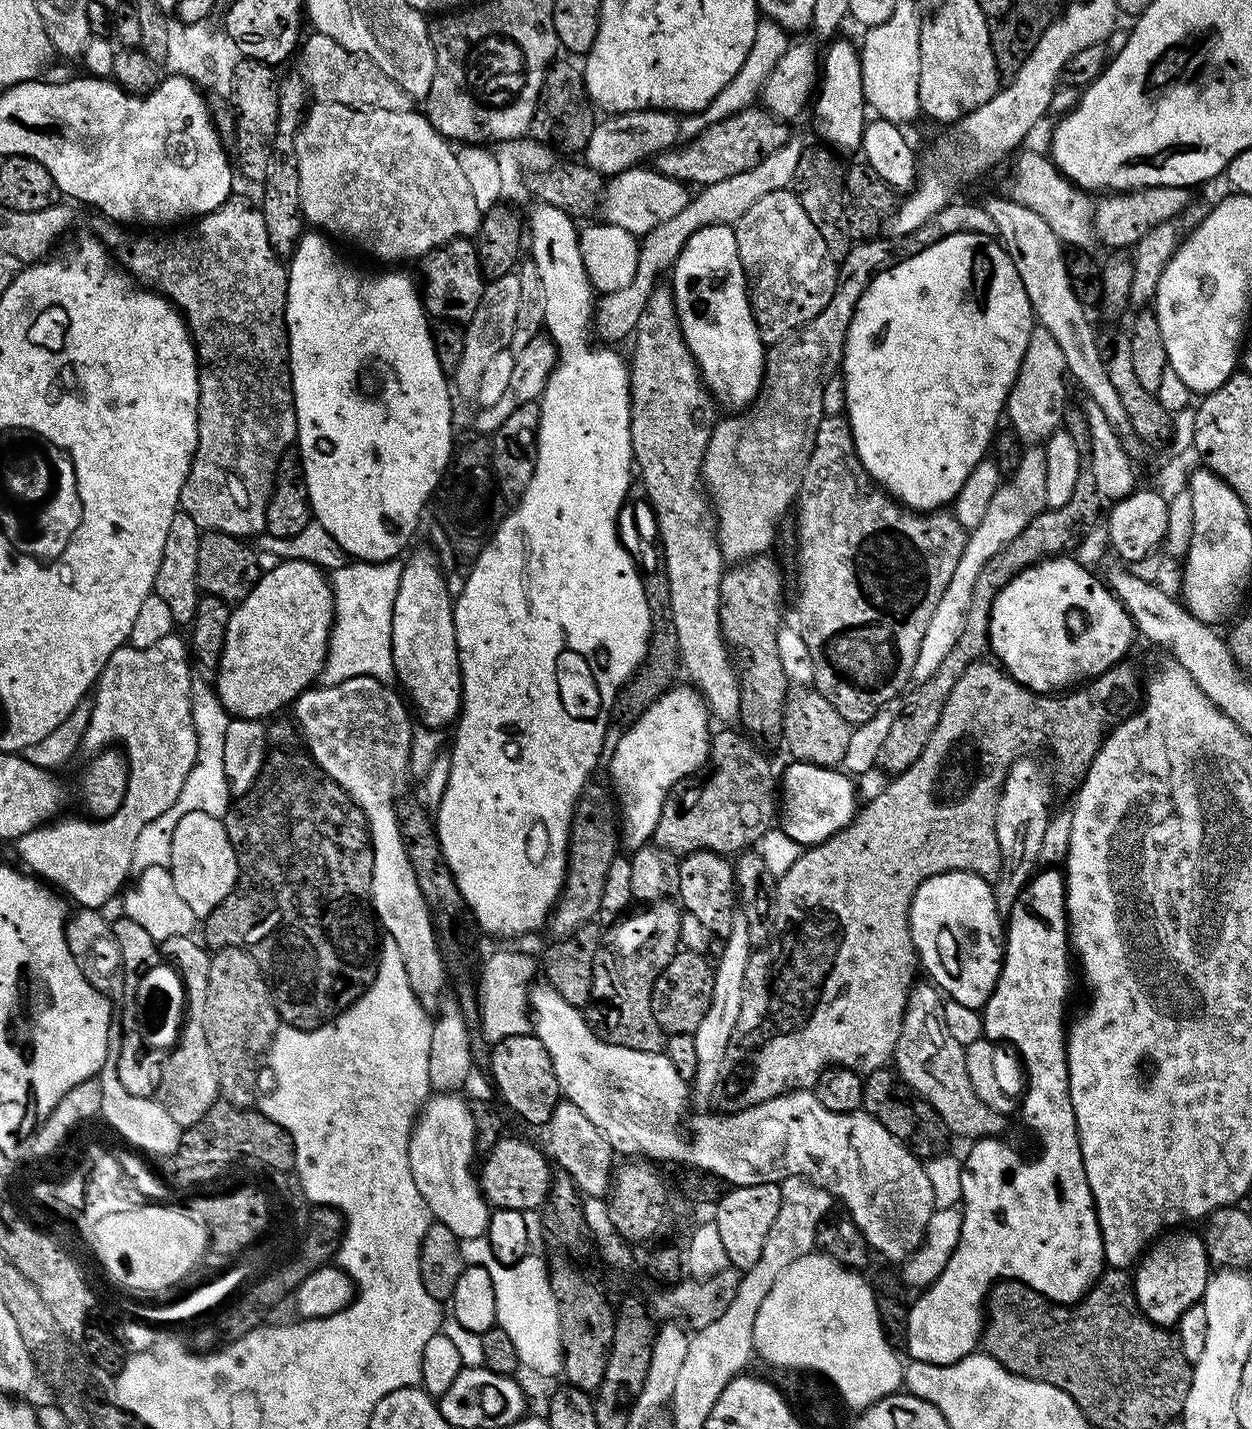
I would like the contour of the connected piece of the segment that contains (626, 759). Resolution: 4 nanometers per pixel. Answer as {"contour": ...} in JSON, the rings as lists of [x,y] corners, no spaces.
{"contour":[[[673,686],[663,692],[634,723],[623,729],[621,741],[618,742],[618,748],[614,751],[610,763],[613,784],[611,787],[618,805],[618,820],[622,825],[622,844],[624,848],[628,847],[628,850],[645,847],[655,837],[658,818],[662,814],[668,791],[687,781],[691,772],[699,773],[710,760],[710,713],[707,703],[695,687],[680,687]]]}

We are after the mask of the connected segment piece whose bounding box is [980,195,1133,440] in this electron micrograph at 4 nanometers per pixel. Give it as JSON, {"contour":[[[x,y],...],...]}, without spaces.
{"contour":[[[990,196],[985,201],[982,200],[980,205],[994,220],[996,233],[1014,262],[1027,297],[1030,298],[1037,323],[1051,334],[1058,348],[1062,350],[1069,377],[1072,380],[1074,378],[1084,388],[1091,403],[1101,407],[1120,438],[1129,439],[1133,435],[1133,430],[1126,406],[1122,405],[1118,390],[1114,389],[1110,378],[1106,375],[1105,359],[1088,320],[1087,309],[1070,286],[1063,243],[1040,214],[1035,214],[1029,207],[1013,202],[1009,197],[1001,196]]]}

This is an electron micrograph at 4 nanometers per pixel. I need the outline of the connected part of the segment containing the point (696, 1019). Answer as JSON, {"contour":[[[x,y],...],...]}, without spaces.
{"contour":[[[677,951],[675,958],[660,972],[656,973],[652,991],[652,1009],[658,1026],[665,1034],[683,1036],[696,1031],[696,1027],[706,1018],[706,1010],[714,994],[714,968],[704,961],[705,957],[698,952]]]}

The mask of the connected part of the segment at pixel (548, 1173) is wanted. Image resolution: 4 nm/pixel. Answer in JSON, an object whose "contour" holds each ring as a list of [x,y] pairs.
{"contour":[[[511,1134],[505,1135],[487,1152],[483,1157],[484,1165],[480,1168],[478,1183],[485,1200],[493,1209],[505,1208],[528,1214],[531,1208],[549,1199],[554,1168],[549,1157],[541,1149],[540,1152],[530,1141],[519,1140]]]}

